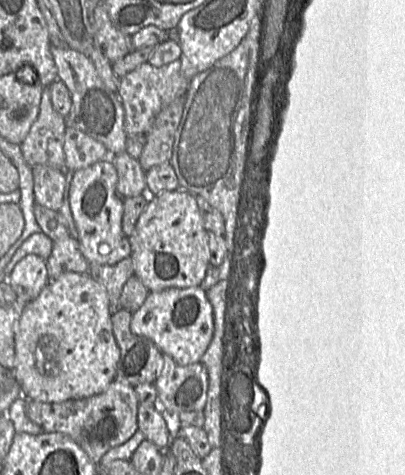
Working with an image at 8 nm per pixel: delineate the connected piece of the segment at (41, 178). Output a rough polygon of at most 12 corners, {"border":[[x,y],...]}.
{"border":[[32,167],[34,200],[48,209],[62,206],[65,173]]}

